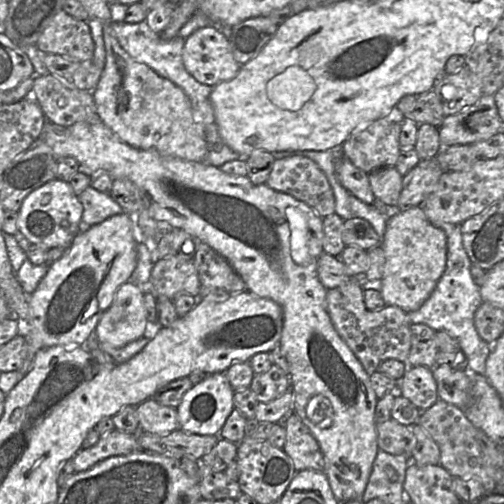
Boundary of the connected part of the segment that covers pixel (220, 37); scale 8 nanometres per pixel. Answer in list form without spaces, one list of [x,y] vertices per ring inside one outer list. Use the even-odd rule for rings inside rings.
[[[216,25],[199,28],[185,39],[182,60],[185,69],[195,80],[211,87],[233,79],[241,67],[234,59],[229,39]]]

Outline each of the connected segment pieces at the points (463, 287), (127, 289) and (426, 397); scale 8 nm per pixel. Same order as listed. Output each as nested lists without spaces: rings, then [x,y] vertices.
[[[446,223],[437,224],[447,238],[447,260],[445,270],[428,299],[415,311],[407,313],[410,324],[421,323],[435,331],[445,331],[457,339],[461,351],[467,358],[469,372],[485,374],[486,360],[491,345],[478,334],[474,324],[474,314],[483,300],[478,287],[471,277],[471,261],[464,249],[461,225]]]
[[[132,281],[118,288],[112,304],[97,323],[96,342],[121,348],[145,334],[148,321],[143,294],[144,289]]]
[[[408,366],[399,380],[397,393],[410,400],[421,411],[430,408],[439,399],[432,368]]]

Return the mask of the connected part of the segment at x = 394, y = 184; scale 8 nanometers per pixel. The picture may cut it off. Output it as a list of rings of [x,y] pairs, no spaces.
[[[394,167],[375,170],[368,174],[368,179],[375,199],[388,206],[397,206],[403,176]]]

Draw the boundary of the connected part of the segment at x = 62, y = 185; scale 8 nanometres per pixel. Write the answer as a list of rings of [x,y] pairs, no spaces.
[[[53,179],[32,191],[18,212],[17,235],[44,249],[64,247],[81,231],[83,206],[68,182]]]

